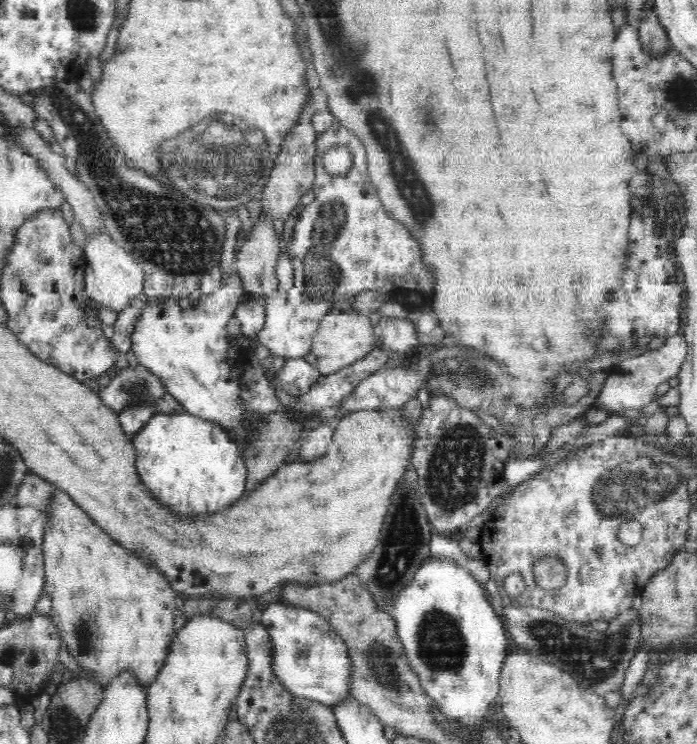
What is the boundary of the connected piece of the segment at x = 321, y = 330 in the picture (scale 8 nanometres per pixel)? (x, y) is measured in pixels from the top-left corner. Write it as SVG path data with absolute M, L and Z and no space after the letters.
M347 310L345 312L326 313L322 317L318 330L313 336L311 350L316 355L314 365L320 376L326 376L338 372L341 368L349 367L357 360L364 359L376 346L370 319L354 310Z

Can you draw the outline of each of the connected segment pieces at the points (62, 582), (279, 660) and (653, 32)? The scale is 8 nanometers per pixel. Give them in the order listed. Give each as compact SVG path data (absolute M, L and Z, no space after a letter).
M54 488L54 496L48 498L47 525L46 528L43 529L43 559L45 566L44 590L52 599L52 609L49 612L50 619L58 635L61 636L61 640L66 642L70 655L78 661L78 665L87 669L82 670L83 674L94 676L94 679L98 680L98 683L100 683L105 690L107 684L115 674L128 669L136 673L140 683L144 685L145 688L148 688L149 684L157 677L159 670L162 669L168 657L170 642L172 642L172 638L174 638L174 617L178 613L177 609L180 602L178 594L171 588L165 573L152 563L152 557L148 556L148 553L144 552L144 550L127 549L125 546L115 541L101 525L97 525L87 514L84 514L82 509L76 506L76 502L74 502L68 494L64 494L60 488Z
M282 602L271 603L262 610L261 624L272 640L278 680L294 696L322 703L331 709L353 698L353 664L349 660L349 649L345 640L321 614L307 608L284 605Z
M655 12L646 15L639 24L639 44L651 58L663 58L673 48L667 32Z

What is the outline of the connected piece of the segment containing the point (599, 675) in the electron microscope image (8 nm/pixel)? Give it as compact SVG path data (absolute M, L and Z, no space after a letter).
M504 606L504 627L512 636L516 649L570 673L584 688L604 695L618 689L624 682L624 673L639 651L639 610L620 612L606 632L597 632L587 626L567 622L554 612L532 606Z

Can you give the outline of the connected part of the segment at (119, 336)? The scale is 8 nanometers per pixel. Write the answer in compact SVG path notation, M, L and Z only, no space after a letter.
M141 293L128 304L126 309L119 311L116 322L113 324L114 332L110 341L120 353L127 353L131 349L131 333L134 332L140 309L147 304L147 300L153 299Z

